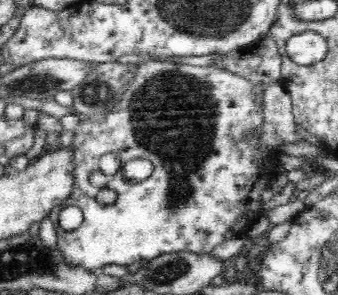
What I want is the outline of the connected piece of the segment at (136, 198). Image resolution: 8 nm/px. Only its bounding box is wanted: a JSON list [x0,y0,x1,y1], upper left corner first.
[50,55,281,275]

